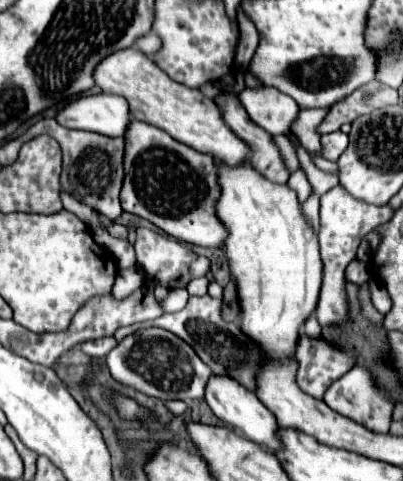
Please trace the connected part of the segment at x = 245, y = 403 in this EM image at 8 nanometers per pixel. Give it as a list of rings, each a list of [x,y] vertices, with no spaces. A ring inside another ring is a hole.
[[[211,376],[207,386],[205,386],[205,402],[209,404],[209,408],[213,410],[213,414],[229,428],[233,430],[239,430],[247,440],[259,444],[259,446],[265,446],[265,448],[271,448],[271,450],[277,450],[281,448],[275,432],[279,428],[275,416],[265,408],[261,406],[259,398],[251,392],[251,390],[245,390],[245,386],[233,382],[233,378],[217,378],[217,376]]]

